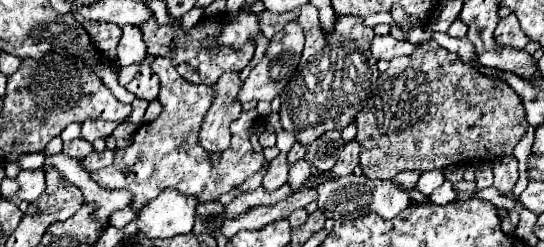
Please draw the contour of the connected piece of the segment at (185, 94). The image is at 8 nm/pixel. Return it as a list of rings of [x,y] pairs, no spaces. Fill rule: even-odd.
[[[156,58],[150,66],[152,72],[160,76],[160,96],[162,112],[150,122],[142,124],[132,140],[132,144],[124,150],[116,150],[116,160],[102,170],[92,172],[92,180],[106,190],[130,190],[134,194],[132,210],[140,210],[150,200],[154,200],[164,188],[178,188],[186,196],[194,196],[198,200],[216,200],[218,196],[230,192],[254,172],[262,170],[266,160],[262,152],[256,152],[250,144],[250,128],[260,122],[260,114],[256,108],[242,112],[242,116],[230,124],[232,142],[230,148],[220,154],[220,158],[212,164],[208,152],[198,142],[198,132],[204,114],[210,110],[214,102],[214,88],[202,84],[188,84],[172,66],[168,58]]]

